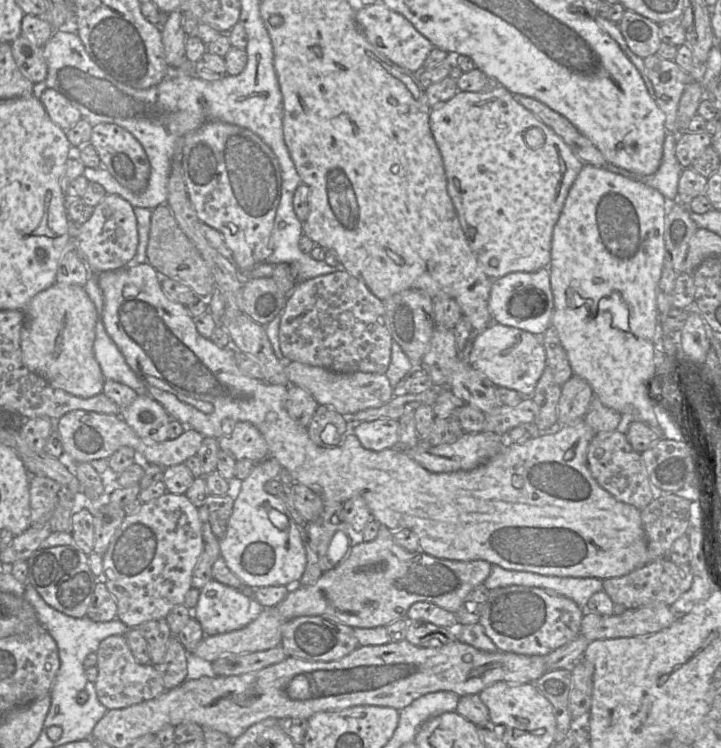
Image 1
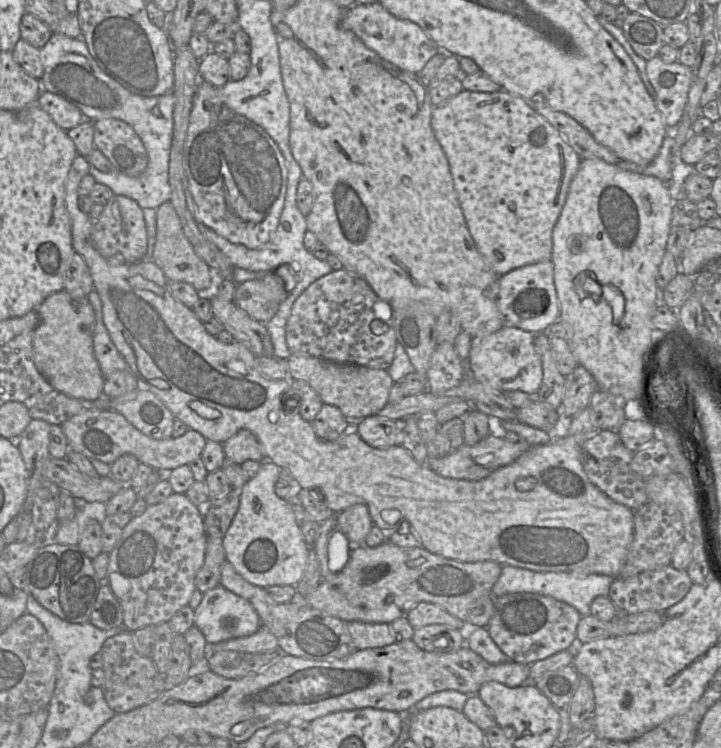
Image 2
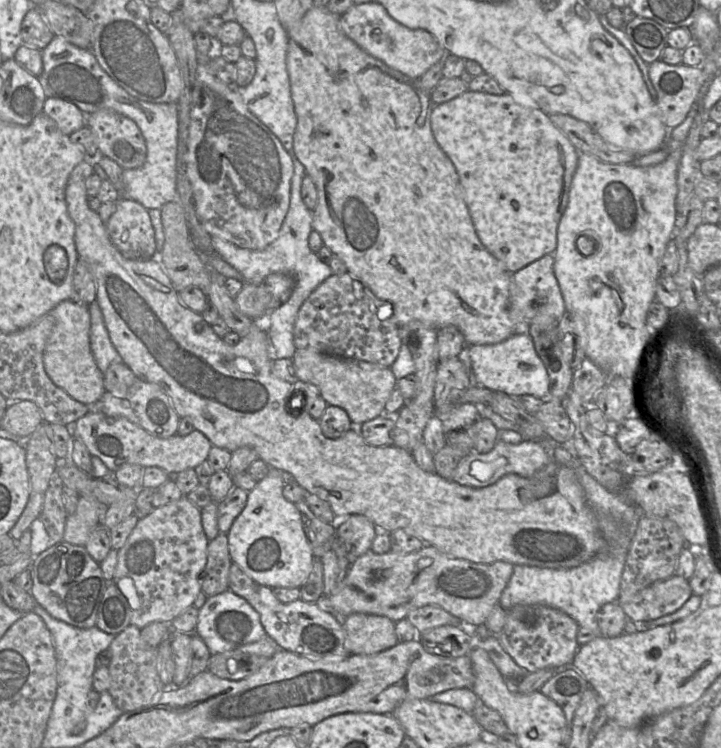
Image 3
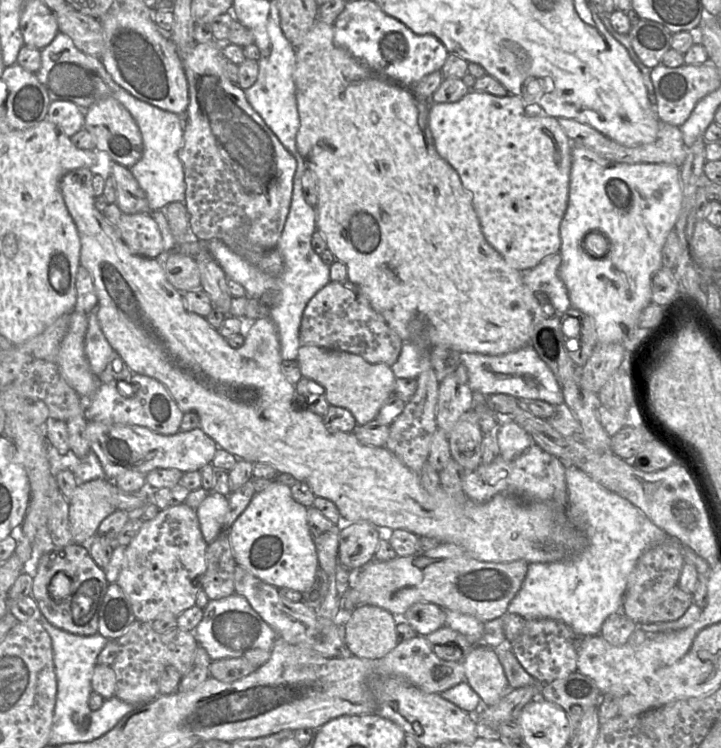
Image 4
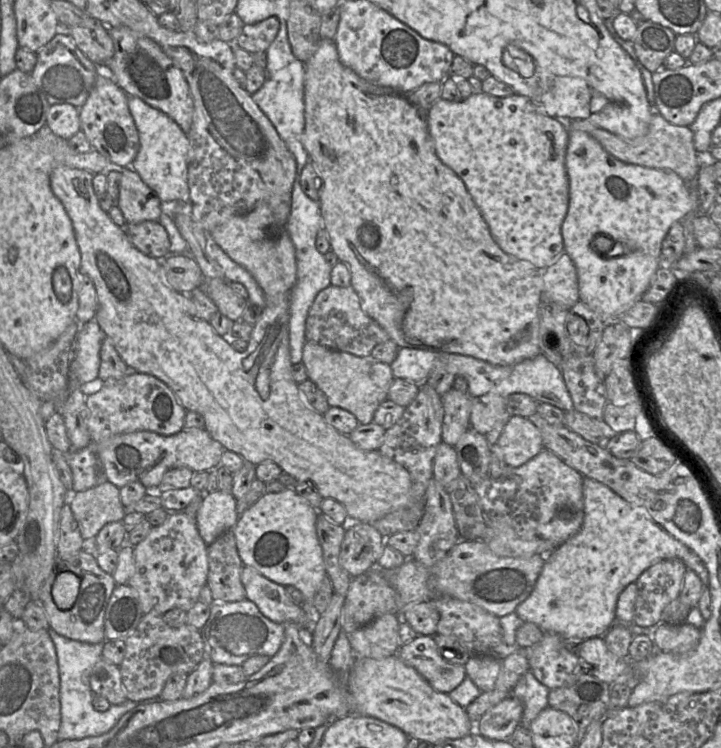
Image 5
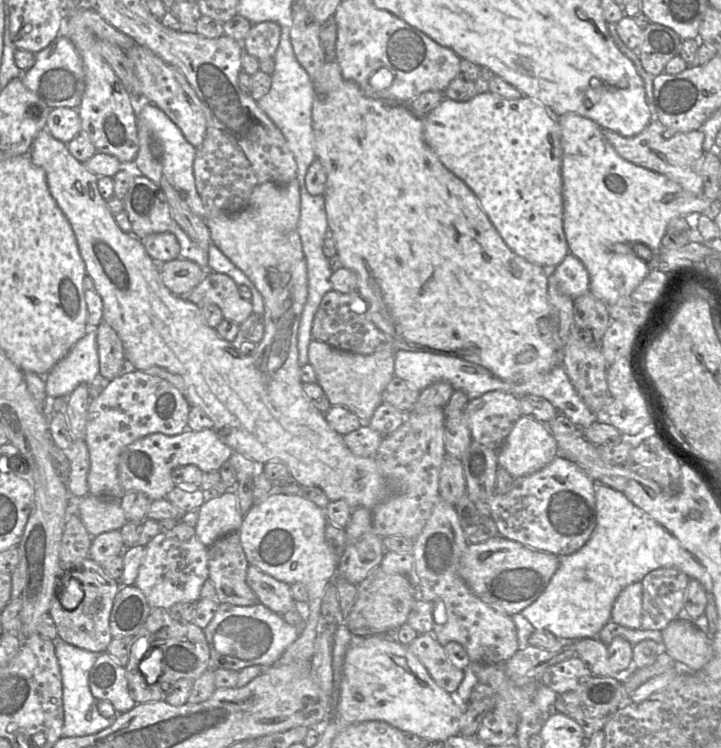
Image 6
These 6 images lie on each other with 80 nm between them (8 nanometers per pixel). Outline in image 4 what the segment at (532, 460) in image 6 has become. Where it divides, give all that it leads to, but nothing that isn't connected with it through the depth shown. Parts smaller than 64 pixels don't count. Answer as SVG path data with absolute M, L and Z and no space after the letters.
M511 418L499 425L497 442L501 456L508 461L519 457L534 443L531 436Z

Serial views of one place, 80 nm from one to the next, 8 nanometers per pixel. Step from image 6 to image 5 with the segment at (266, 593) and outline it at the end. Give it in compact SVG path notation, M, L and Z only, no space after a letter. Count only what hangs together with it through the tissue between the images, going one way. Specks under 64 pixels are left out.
M251 566L242 569L241 581L246 598L254 602L264 616L277 623L295 622L303 626L303 609L287 594L285 586L274 582Z

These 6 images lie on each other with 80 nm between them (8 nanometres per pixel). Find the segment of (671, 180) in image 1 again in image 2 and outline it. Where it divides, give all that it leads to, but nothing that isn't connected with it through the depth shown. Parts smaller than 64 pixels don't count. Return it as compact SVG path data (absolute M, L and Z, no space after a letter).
M666 135L657 156L649 164L620 160L617 164L612 165L616 165L623 170L654 176L664 183L669 183L672 179L671 153L673 146L674 138Z

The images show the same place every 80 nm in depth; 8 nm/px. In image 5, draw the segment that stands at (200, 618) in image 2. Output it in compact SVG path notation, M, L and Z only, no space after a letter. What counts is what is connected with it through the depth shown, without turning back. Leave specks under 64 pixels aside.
M246 598L236 602L214 601L210 609L210 616L200 633L206 657L213 664L242 665L253 656L272 657L280 649L285 637L283 624L264 616L251 600Z

